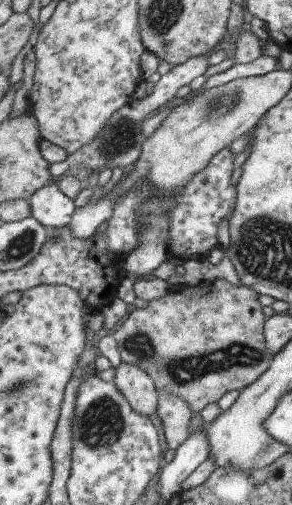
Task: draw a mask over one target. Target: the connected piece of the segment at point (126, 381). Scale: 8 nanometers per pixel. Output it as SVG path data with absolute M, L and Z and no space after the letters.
M123 362L116 369L115 383L141 414L153 416L159 410L159 390L154 377L140 366Z

